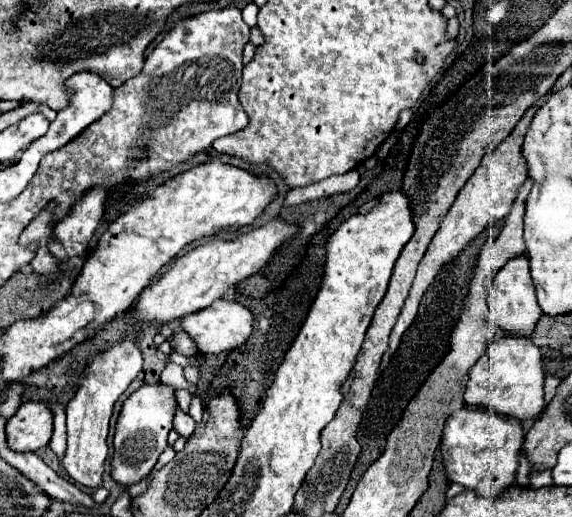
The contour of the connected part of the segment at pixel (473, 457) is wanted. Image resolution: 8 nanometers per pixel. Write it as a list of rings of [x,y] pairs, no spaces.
[[[463,407],[447,419],[441,439],[447,477],[451,483],[459,483],[477,495],[499,497],[517,481],[521,445],[523,427],[513,417],[499,417],[497,413],[487,413],[487,409]]]

